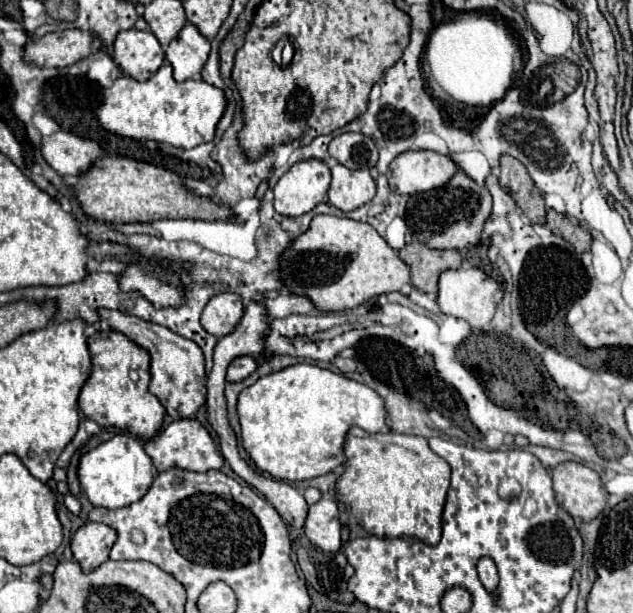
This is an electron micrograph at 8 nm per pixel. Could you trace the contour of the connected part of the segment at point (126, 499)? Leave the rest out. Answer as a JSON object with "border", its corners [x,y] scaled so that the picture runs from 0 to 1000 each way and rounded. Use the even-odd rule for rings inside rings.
{"border":[[[188,706],[179,716],[160,723],[156,729],[137,736],[125,752],[125,785],[137,808],[137,814],[150,827],[169,827],[169,830],[188,830],[201,827],[204,821],[213,821],[235,801],[235,788],[245,781],[245,762],[235,742],[229,742],[226,726],[210,713]]]}

